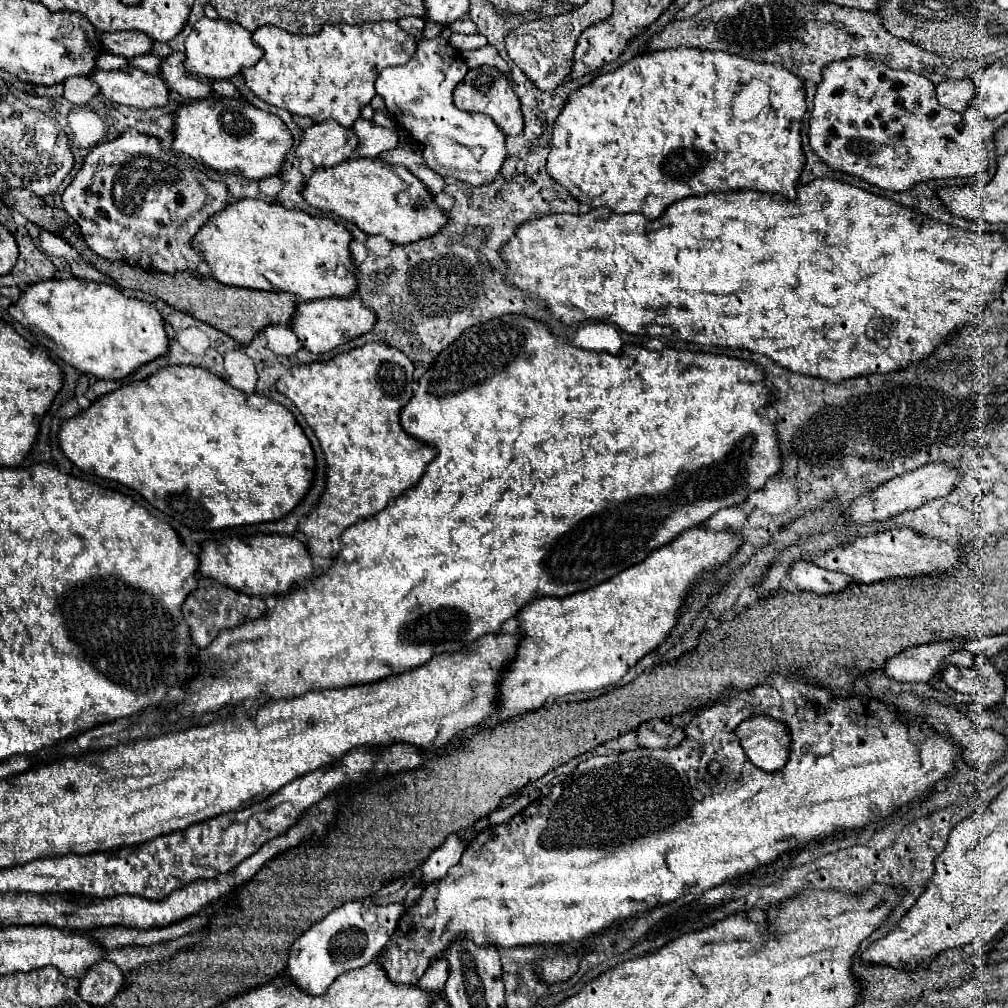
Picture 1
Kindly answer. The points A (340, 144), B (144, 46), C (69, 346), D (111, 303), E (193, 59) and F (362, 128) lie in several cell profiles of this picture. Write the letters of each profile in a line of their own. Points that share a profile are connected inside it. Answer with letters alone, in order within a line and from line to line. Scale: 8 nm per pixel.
A
B
C D
E
F

